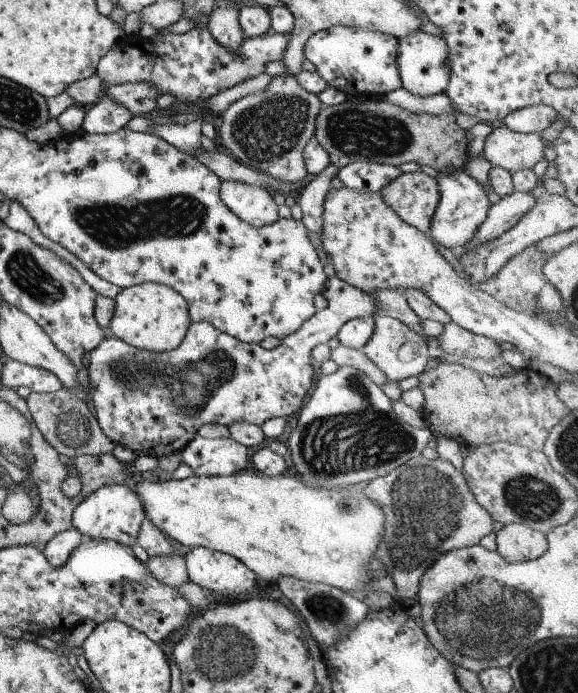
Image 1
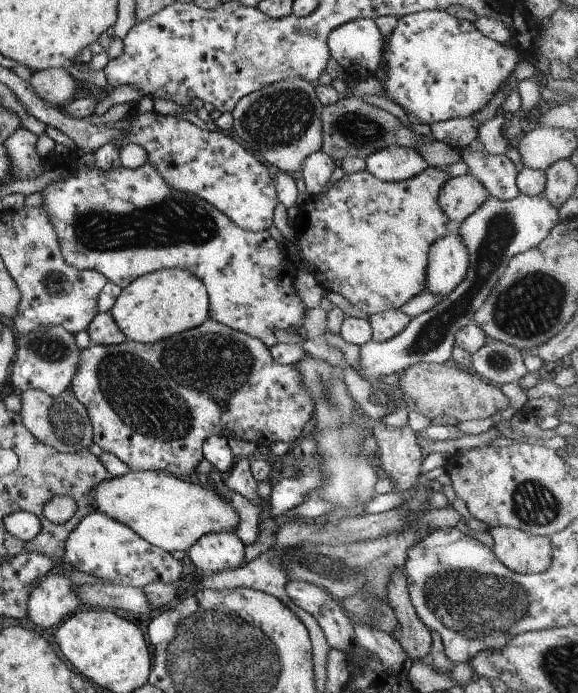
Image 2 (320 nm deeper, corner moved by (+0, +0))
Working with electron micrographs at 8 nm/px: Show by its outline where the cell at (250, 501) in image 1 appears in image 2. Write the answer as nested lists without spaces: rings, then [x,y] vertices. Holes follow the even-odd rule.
[[[128,471],[122,476],[114,476],[109,480],[98,482],[90,490],[94,510],[128,526],[135,534],[144,538],[149,544],[167,553],[173,550],[187,550],[194,540],[208,532],[235,531],[237,514],[229,502],[219,496],[208,485],[191,484],[159,471]]]

